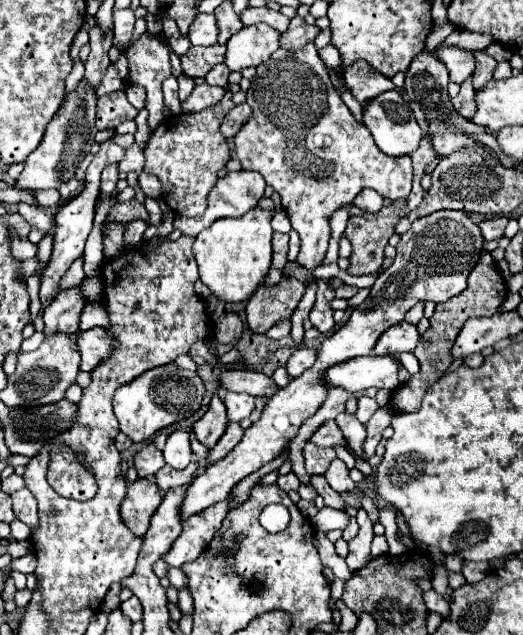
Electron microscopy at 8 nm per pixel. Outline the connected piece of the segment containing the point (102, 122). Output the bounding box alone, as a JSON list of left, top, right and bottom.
[96,90,138,128]

